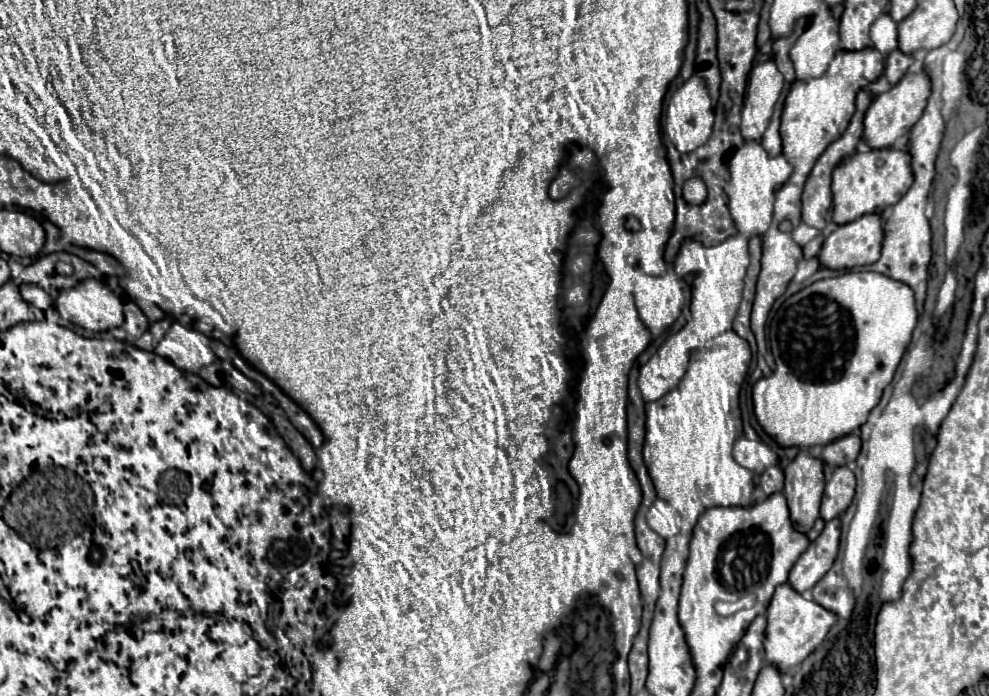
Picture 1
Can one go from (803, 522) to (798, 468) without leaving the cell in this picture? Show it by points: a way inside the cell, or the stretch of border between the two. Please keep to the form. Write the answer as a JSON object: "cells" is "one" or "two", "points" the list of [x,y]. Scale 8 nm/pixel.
{"cells":"one","points":[[797,514],[789,486]]}

